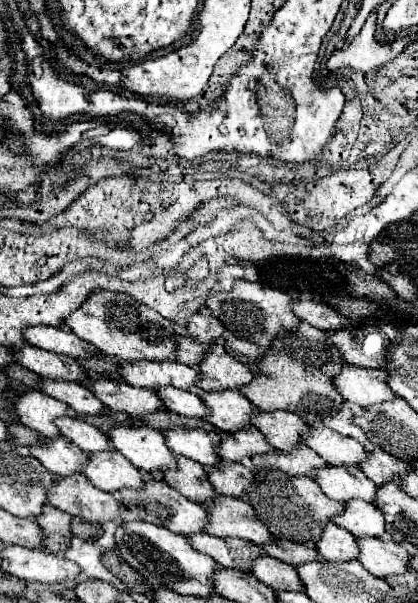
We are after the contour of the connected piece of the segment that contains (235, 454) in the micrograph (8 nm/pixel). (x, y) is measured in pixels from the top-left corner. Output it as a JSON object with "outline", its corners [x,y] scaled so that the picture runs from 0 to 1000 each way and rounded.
{"outline":[[[605,711],[577,715],[577,721],[543,721],[519,748],[538,768],[577,768],[596,765],[610,755],[648,751],[658,741],[634,728],[634,721],[624,721],[620,711]]]}

